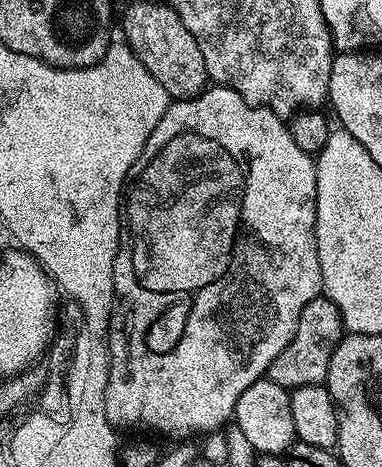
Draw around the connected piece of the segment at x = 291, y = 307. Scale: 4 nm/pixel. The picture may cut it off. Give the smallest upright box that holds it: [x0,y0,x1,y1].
[106,84,322,440]

